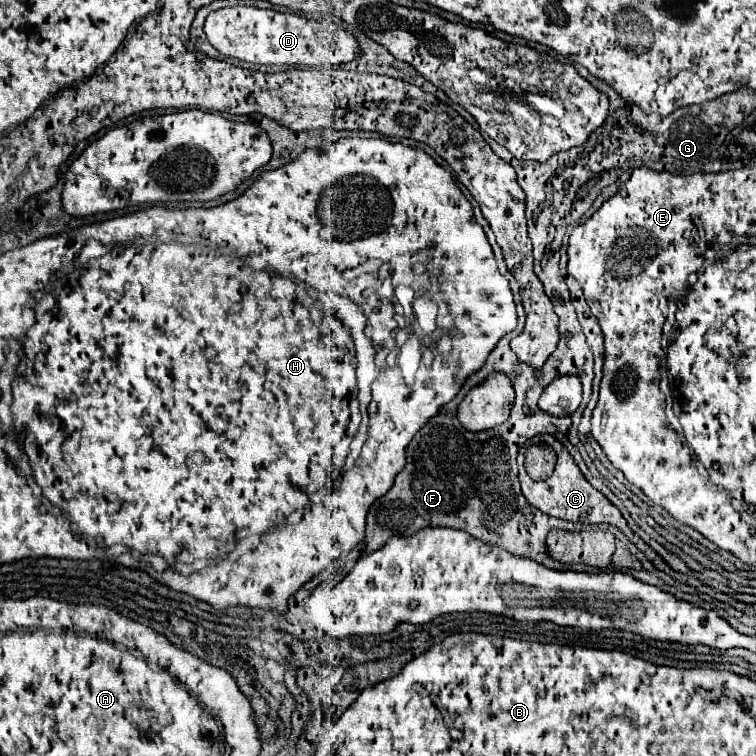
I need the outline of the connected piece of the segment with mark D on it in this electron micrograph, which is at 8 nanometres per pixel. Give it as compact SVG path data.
M225 7L209 13L203 31L207 41L225 57L259 65L301 65L323 67L349 63L361 55L359 41L333 19L307 19L295 13L281 13L259 7Z

